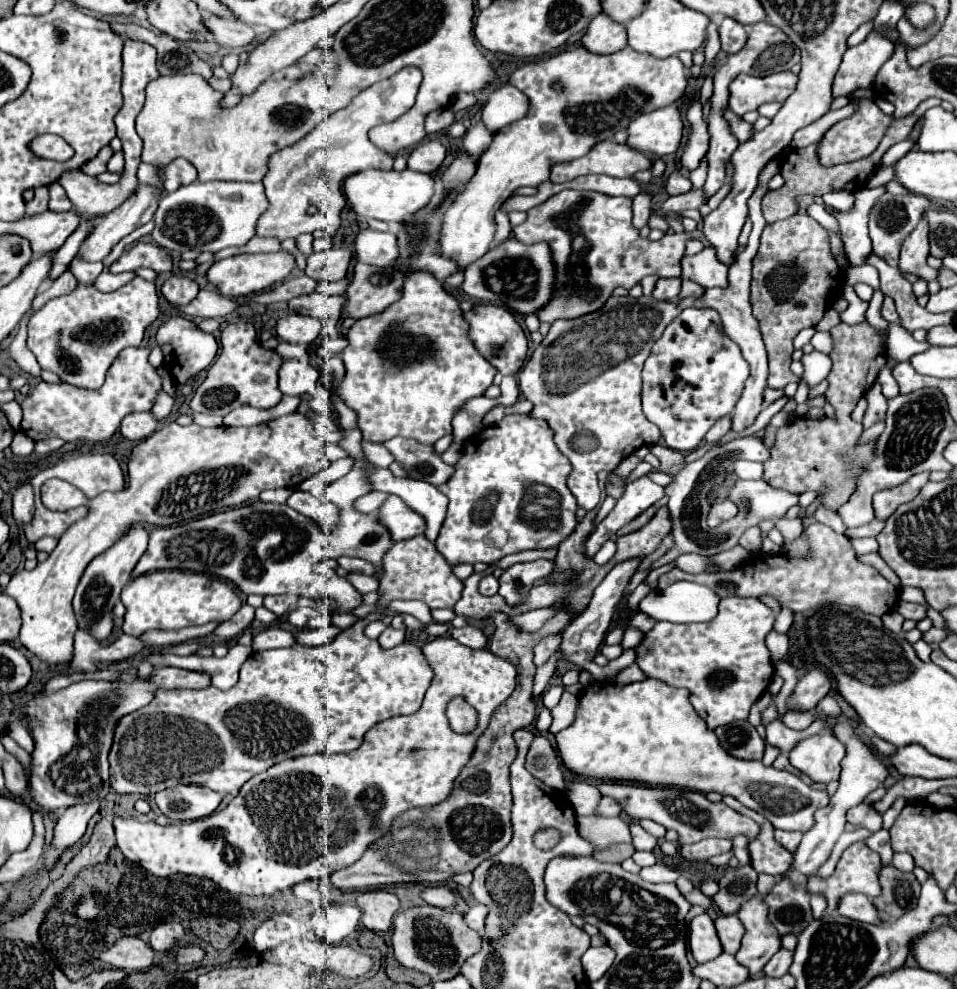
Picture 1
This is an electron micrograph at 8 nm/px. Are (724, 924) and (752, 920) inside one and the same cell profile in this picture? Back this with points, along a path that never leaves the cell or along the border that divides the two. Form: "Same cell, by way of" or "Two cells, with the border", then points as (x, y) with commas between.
Two cells, with the border (735, 955), (739, 951), (741, 940), (745, 935), (745, 927), (743, 926), (743, 923), (741, 922), (738, 913)

